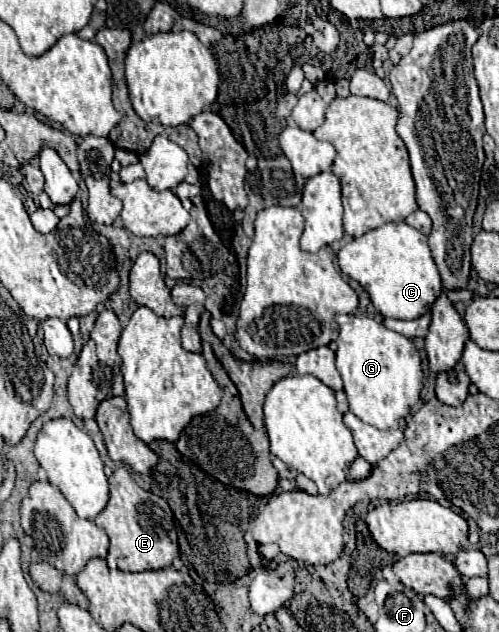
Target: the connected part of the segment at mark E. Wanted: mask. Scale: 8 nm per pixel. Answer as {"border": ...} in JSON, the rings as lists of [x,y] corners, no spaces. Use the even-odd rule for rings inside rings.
{"border":[[[119,468],[109,478],[111,498],[107,508],[95,518],[95,524],[103,528],[111,540],[107,562],[111,568],[123,572],[145,572],[169,568],[173,558],[179,556],[177,528],[169,504],[151,492],[145,492],[131,478],[127,468]]]}

